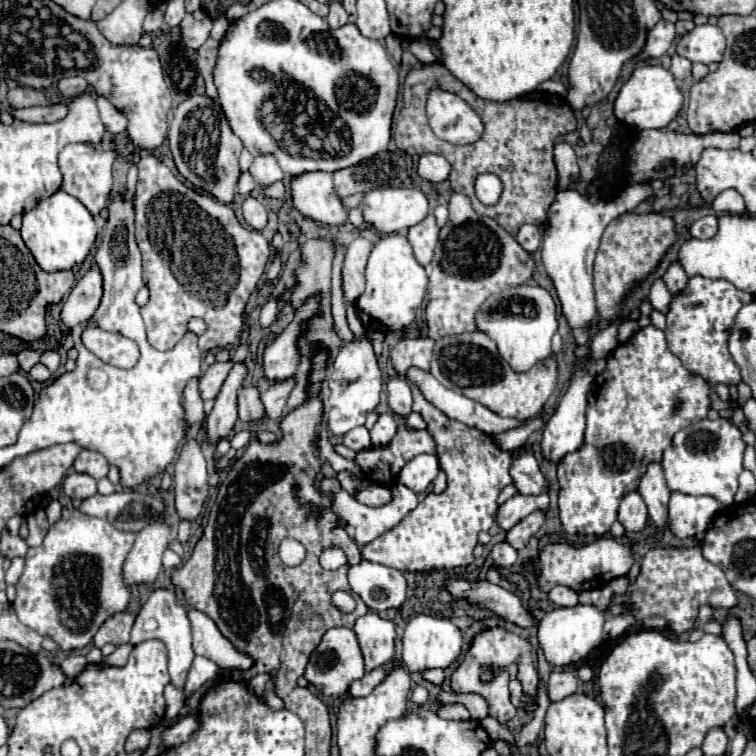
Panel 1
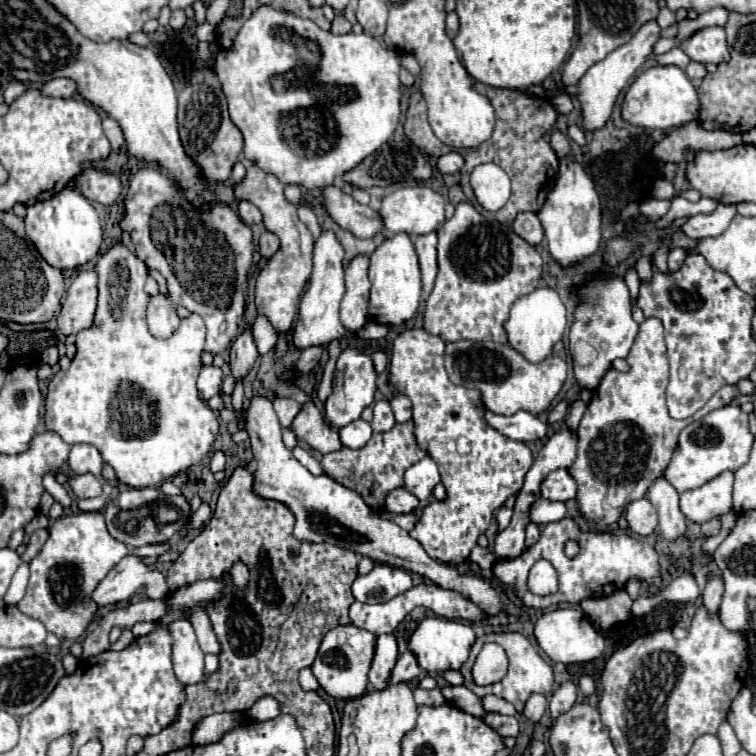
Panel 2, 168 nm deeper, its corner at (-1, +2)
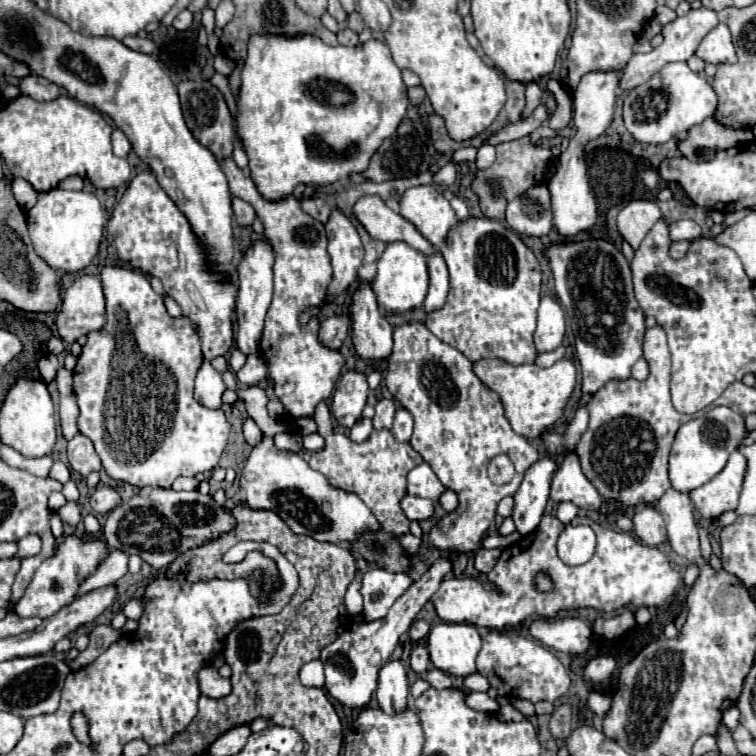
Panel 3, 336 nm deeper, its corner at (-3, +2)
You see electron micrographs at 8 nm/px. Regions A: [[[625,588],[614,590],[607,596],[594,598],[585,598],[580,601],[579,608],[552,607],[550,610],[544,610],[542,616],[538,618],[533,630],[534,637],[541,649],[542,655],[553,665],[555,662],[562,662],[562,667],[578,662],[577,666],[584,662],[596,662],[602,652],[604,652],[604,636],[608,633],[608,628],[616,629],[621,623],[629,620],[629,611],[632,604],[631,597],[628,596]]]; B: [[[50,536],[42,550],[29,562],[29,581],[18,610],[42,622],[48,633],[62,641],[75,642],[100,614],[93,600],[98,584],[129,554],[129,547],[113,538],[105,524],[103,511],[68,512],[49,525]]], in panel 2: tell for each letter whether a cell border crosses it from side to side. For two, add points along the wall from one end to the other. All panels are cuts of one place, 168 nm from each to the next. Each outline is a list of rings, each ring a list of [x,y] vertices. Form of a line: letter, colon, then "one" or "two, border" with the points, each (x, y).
A: two, border (580, 608), (587, 618), (604, 632)
B: one

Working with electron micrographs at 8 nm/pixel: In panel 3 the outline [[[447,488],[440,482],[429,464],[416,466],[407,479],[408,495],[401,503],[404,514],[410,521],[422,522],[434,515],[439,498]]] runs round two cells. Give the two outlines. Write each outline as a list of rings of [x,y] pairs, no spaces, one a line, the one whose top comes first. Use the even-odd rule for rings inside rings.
[[[426,462],[416,466],[408,473],[408,495],[433,500],[434,503],[438,504],[439,498],[442,497],[442,493],[446,490],[447,488],[440,482],[436,473]]]
[[[412,495],[405,496],[401,505],[409,520],[419,523],[432,518],[437,508],[437,504],[433,500]]]

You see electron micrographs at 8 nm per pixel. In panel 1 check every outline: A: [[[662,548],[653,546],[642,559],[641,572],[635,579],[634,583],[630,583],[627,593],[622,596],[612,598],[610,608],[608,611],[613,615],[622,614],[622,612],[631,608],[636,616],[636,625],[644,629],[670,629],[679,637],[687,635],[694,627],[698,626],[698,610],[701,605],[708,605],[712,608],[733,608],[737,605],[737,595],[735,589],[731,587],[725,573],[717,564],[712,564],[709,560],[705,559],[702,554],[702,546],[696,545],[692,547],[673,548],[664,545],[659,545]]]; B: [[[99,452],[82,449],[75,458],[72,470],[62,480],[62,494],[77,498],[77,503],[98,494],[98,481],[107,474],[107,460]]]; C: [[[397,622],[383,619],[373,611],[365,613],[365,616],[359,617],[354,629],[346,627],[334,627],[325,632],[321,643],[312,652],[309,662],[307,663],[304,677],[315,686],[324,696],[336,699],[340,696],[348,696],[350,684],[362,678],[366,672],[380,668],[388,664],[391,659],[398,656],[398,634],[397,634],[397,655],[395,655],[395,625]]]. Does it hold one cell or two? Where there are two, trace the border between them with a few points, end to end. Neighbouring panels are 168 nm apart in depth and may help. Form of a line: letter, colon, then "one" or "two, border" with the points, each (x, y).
A: one
B: two, border (72, 470), (88, 473), (97, 481)
C: two, border (354, 629), (353, 631), (366, 671)

